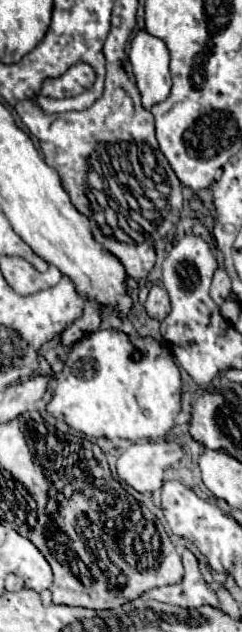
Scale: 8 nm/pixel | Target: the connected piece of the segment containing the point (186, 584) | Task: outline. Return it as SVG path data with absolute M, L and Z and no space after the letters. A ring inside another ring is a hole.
M191 550L183 552L183 566L185 566L185 576L179 584L153 588L153 590L145 592L143 598L175 604L181 608L199 608L203 604L211 604L217 608L217 598L215 598L211 586L205 584L203 576L199 572L197 558Z

